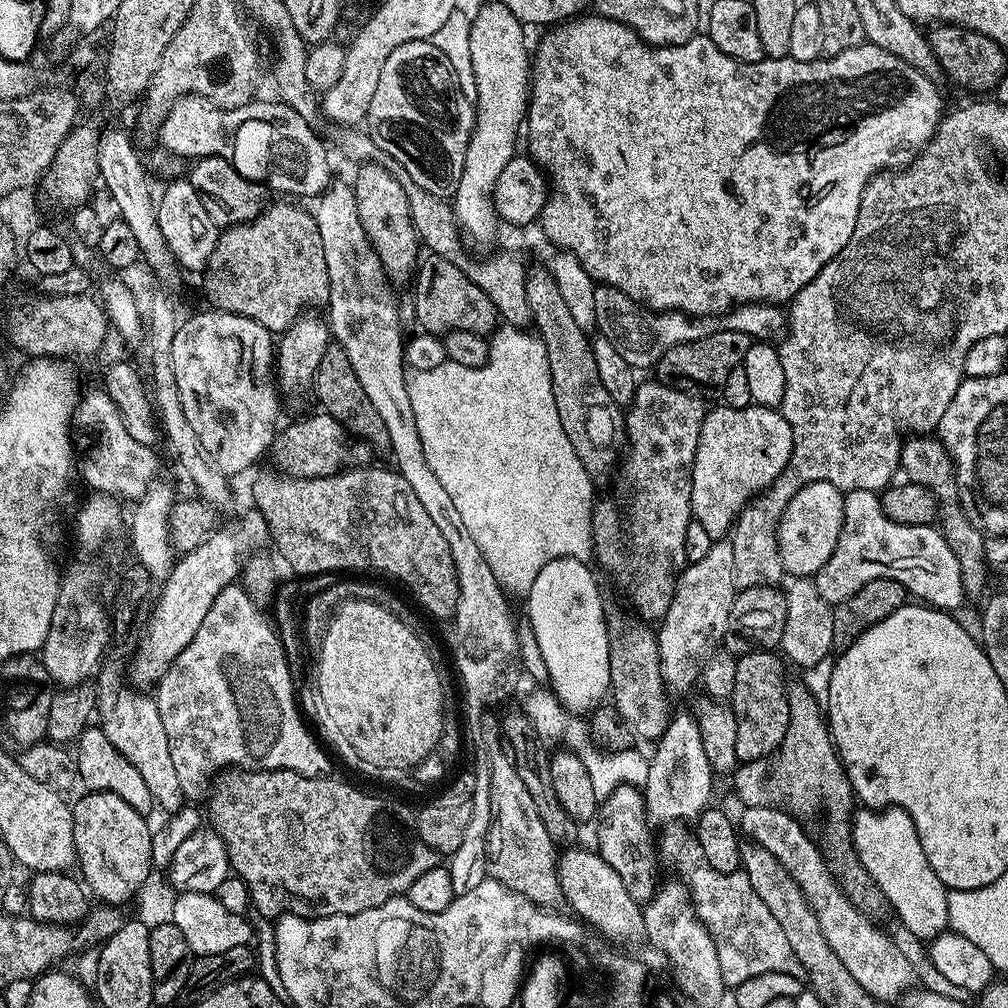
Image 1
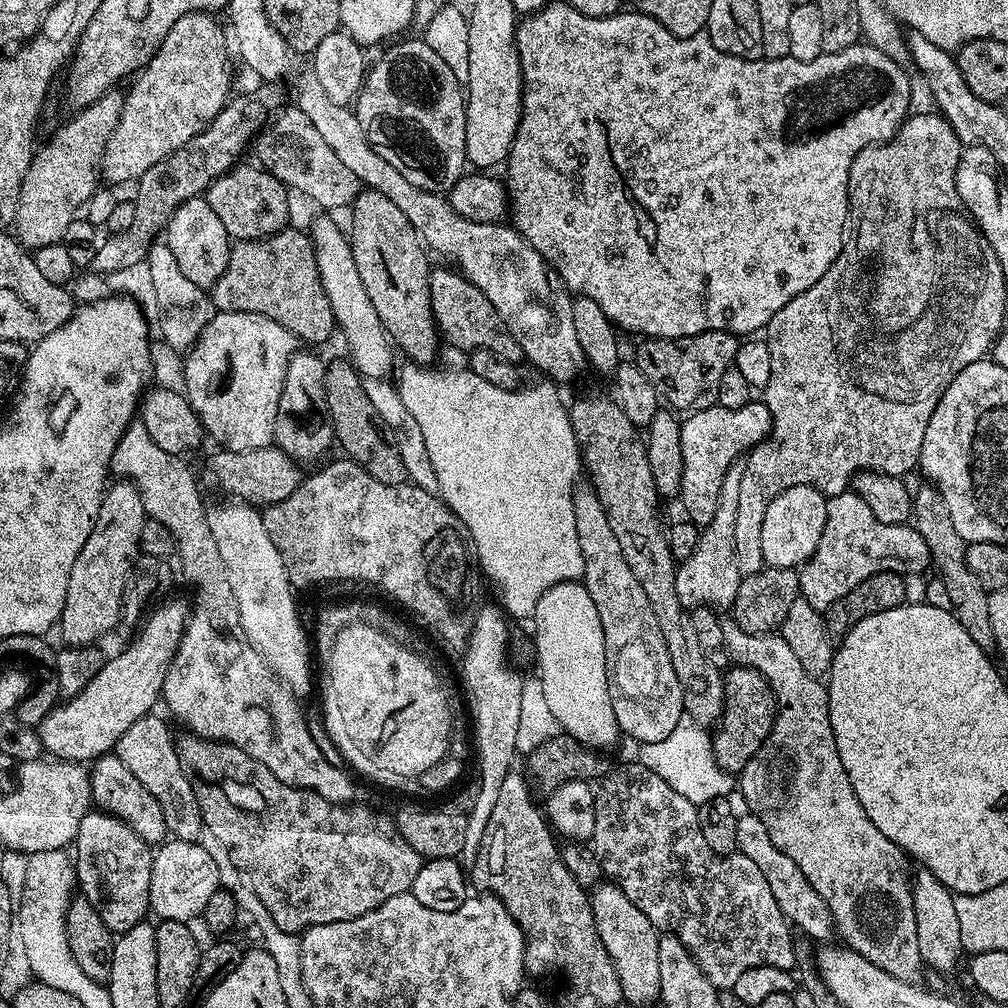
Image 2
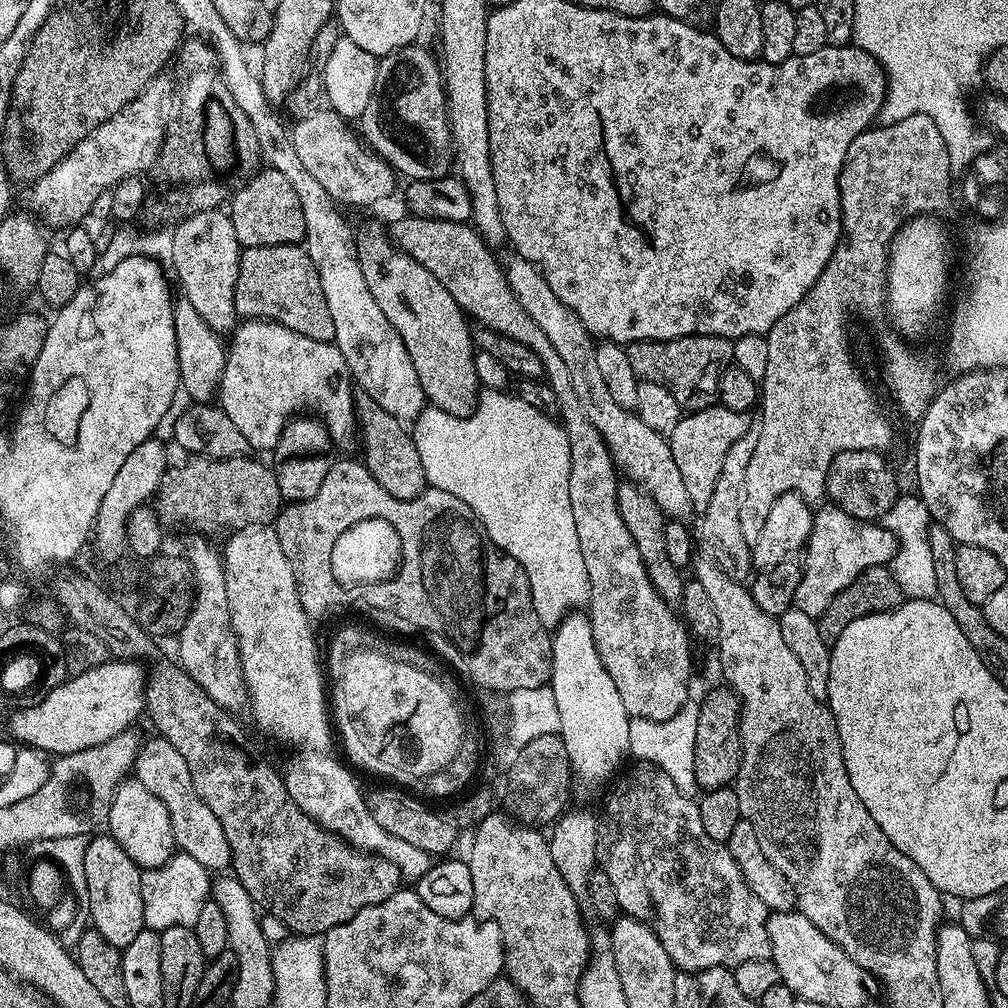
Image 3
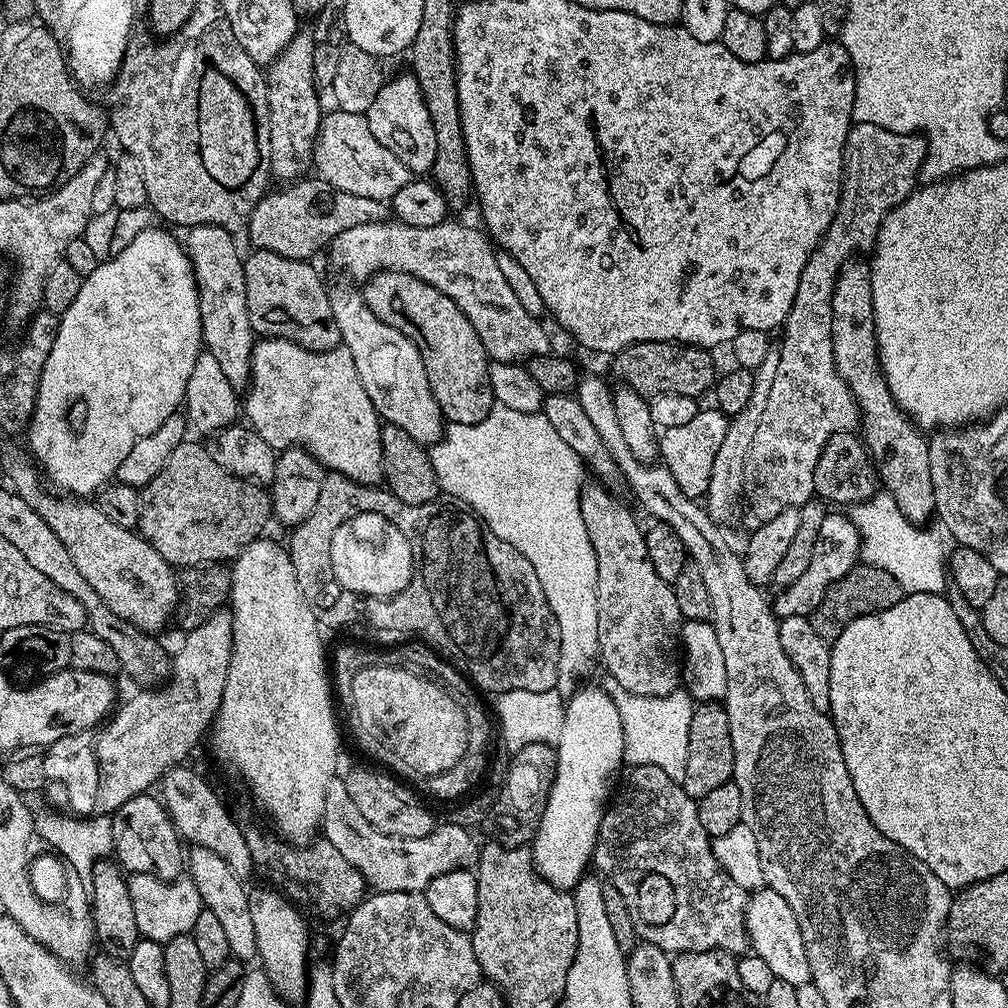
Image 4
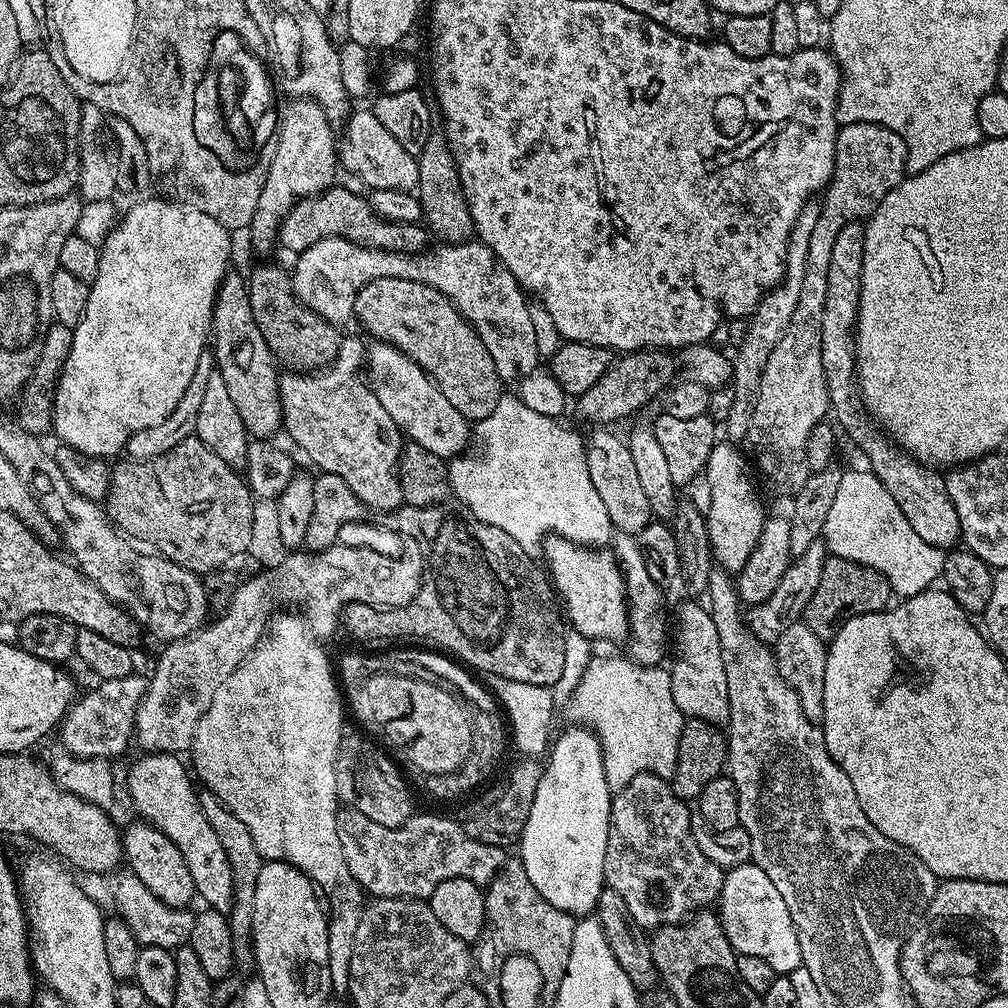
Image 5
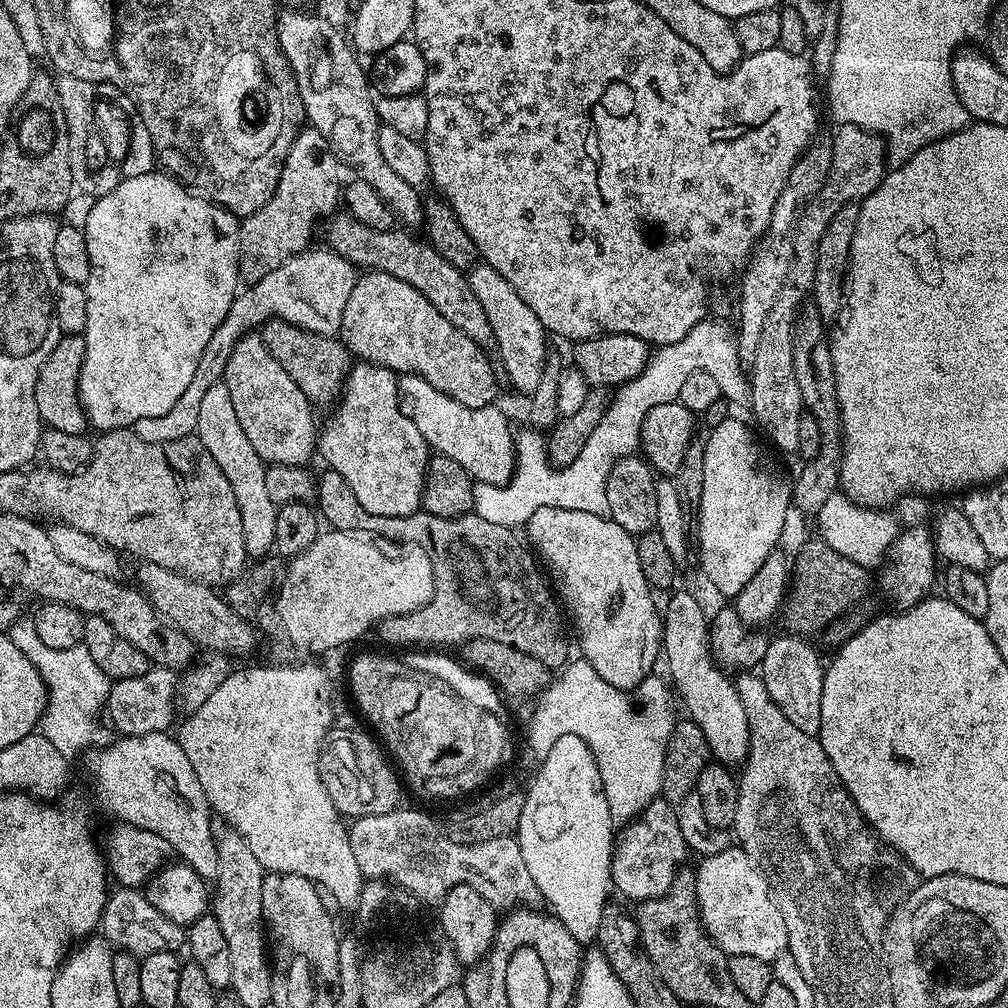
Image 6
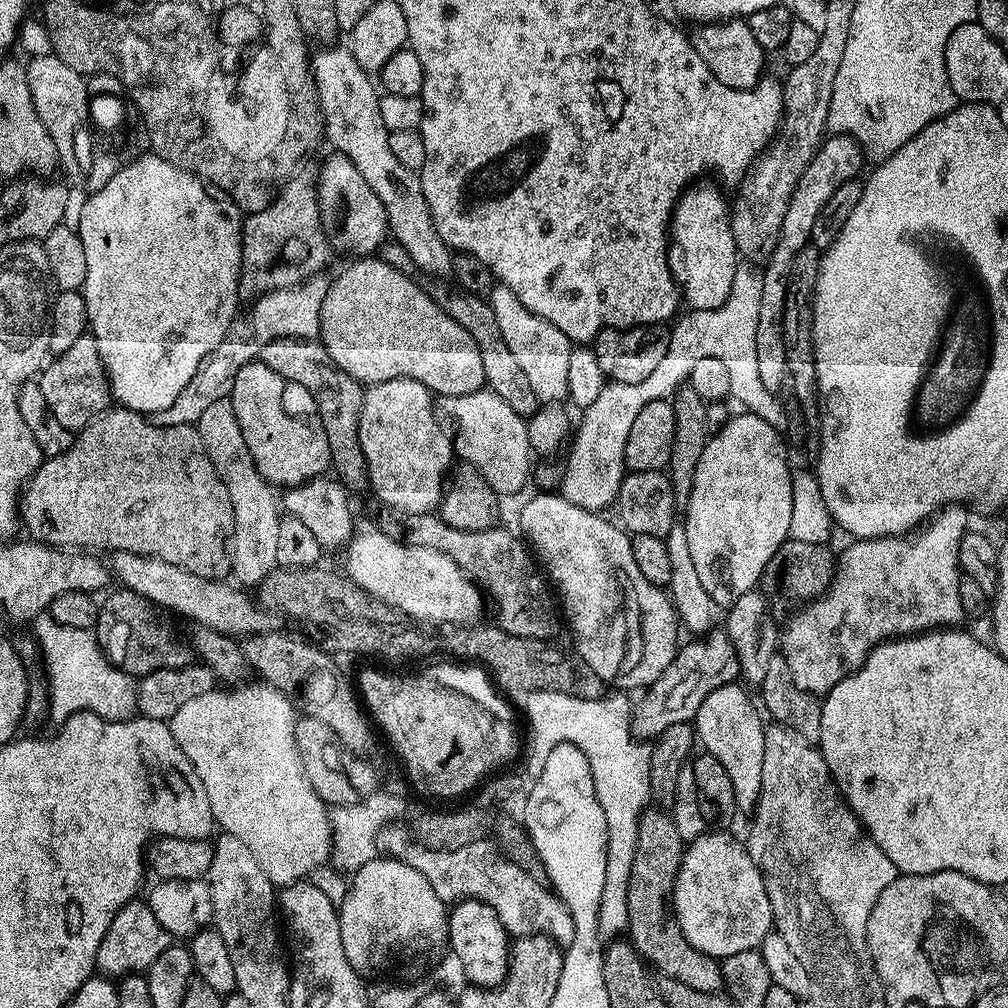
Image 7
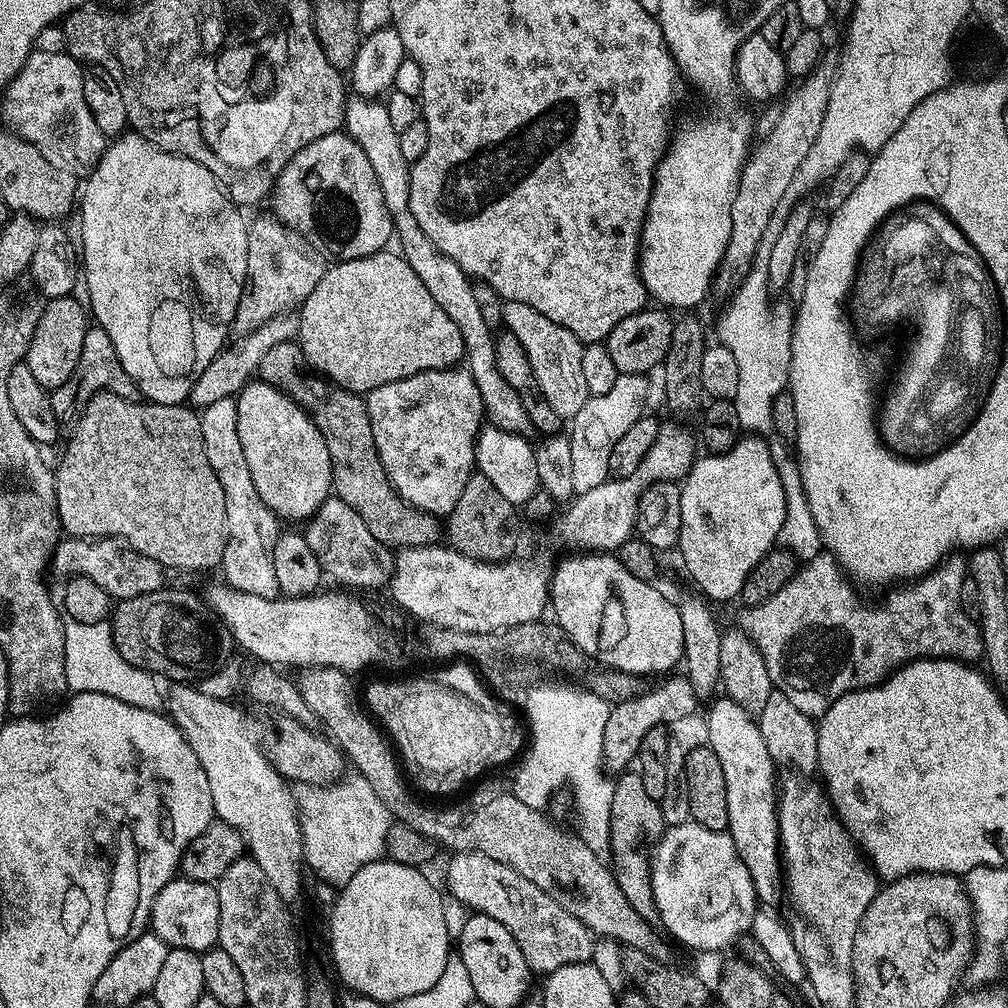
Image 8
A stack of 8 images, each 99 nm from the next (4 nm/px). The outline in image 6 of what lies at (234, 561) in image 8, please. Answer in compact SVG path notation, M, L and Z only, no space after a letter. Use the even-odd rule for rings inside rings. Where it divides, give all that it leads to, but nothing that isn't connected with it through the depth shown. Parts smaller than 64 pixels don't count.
M222 382L210 386L198 405L198 422L195 436L210 450L210 458L218 462L222 474L226 474L226 482L234 489L234 500L238 502L242 514L242 534L246 542L249 557L263 558L274 548L274 522L278 505L272 501L266 491L266 465L262 458L250 446L242 425L238 422L238 414L234 411L234 402L230 398L230 390Z

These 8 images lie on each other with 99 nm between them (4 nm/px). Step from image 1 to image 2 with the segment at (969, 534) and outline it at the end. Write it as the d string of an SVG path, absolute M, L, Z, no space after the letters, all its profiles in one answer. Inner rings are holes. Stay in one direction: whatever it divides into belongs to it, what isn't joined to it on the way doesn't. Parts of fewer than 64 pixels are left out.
M924 482L920 489L912 492L911 523L922 538L922 542L926 542L934 566L936 564L944 575L944 592L948 595L947 603L954 609L956 621L962 626L962 630L966 630L966 634L970 634L970 638L974 638L979 648L989 654L995 653L996 639L994 626L990 626L990 606L988 605L990 594L978 582L978 578L974 578L970 566L966 566L968 544L954 527L954 522L950 519L950 510L946 510L946 502L942 502L942 494L938 494L938 490L931 483Z

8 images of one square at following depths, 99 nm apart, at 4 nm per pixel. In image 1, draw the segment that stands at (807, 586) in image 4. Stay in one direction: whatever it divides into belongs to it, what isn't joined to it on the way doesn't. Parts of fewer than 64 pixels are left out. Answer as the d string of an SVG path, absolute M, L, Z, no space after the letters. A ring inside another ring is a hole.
M854 490L844 493L844 521L842 532L838 534L838 544L834 546L834 554L830 554L822 570L814 577L818 594L827 604L835 606L850 594L858 594L866 582L874 582L874 578L894 578L894 582L902 582L902 586L917 601L941 610L956 610L966 600L962 586L962 570L958 566L958 558L954 550L944 540L939 527L931 524L922 526L906 526L902 522L894 522L882 510L882 502L877 493L870 490Z

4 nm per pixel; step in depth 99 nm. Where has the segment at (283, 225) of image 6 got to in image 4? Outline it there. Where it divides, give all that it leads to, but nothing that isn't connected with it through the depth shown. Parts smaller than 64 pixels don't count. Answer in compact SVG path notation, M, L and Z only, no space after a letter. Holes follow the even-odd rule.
M301 27L295 37L266 72L267 97L270 102L268 115L269 146L271 148L270 172L280 182L296 182L314 164L316 136L320 133L320 96L314 76L313 29Z

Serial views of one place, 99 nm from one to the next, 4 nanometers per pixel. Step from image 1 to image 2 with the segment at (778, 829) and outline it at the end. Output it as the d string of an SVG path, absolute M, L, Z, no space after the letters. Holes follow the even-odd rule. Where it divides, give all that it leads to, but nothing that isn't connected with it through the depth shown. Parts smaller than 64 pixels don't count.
M740 814L737 815L736 821L738 822L737 849L746 858L750 858L750 862L756 863L758 870L762 870L762 875L770 886L770 894L774 894L784 917L797 929L800 927L805 932L801 932L805 937L813 941L820 940L819 942L831 941L834 936L834 925L830 906L826 906L822 894L818 894L818 890L814 890L814 886L806 882L806 874L798 870L798 862L794 862L794 858L784 854L774 844L770 838L770 830L762 826L762 818L751 814Z

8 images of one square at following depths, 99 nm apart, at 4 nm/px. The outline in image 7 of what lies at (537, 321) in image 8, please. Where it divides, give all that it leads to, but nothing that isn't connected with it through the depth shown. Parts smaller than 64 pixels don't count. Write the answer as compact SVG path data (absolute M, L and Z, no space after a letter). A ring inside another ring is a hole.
M497 283L495 285L490 295L490 303L494 310L494 318L502 330L502 338L506 338L506 346L510 346L514 358L525 371L526 378L530 381L530 387L534 389L534 394L538 394L541 402L563 401L568 396L567 383L569 381L570 356L574 349L573 341L568 340L566 334L562 334L562 330L558 330L558 326L554 326L554 322L546 322L546 318L538 318L538 314L526 310L526 306L522 306L522 302L518 302L514 290L510 290L505 284Z

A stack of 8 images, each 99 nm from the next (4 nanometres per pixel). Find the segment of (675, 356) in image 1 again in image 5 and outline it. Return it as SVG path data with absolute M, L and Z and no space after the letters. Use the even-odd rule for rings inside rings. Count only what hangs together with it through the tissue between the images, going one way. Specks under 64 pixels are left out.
M641 348L639 352L626 352L617 359L586 394L575 401L576 412L592 426L612 426L619 420L635 414L655 396L663 397L672 387L676 376L676 360L671 351L658 348Z

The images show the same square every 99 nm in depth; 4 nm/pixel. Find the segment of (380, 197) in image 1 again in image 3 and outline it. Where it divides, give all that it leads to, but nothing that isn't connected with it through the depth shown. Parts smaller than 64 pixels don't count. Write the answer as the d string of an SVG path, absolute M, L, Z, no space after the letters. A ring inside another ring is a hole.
M368 224L364 229L359 229L356 232L356 249L362 274L366 274L366 282L372 285L374 302L378 302L382 314L386 314L394 330L400 332L402 342L410 354L410 362L414 362L414 370L418 370L418 382L424 391L425 401L446 414L469 416L476 408L482 391L478 374L475 373L475 356L478 349L470 328L468 332L469 321L466 314L460 309L458 302L450 298L450 290L446 290L446 286L442 286L442 282L438 282L438 278L434 278L434 274L430 274L426 266L422 266L410 254L396 247L385 225L383 228L380 224Z

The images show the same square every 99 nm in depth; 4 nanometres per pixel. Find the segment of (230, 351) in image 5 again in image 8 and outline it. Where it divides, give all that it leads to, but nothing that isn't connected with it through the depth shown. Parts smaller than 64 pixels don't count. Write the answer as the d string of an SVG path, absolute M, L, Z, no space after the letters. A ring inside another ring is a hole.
M256 378L248 383L239 396L235 397L235 402L238 406L238 438L246 450L246 463L250 466L250 478L254 478L258 496L281 521L311 520L334 492L332 459L330 450L326 450L326 438L322 438L318 426L300 405L295 404L286 393L279 392L275 386L267 384L262 379Z

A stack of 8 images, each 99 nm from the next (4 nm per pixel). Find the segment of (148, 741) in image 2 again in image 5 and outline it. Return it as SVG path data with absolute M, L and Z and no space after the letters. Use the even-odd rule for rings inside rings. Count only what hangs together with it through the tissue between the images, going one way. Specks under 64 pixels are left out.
M204 790L199 793L202 814L206 814L206 822L214 828L214 834L218 834L218 842L222 842L222 850L226 850L226 858L230 862L230 870L234 878L234 890L232 891L232 910L228 916L228 925L232 931L234 942L234 954L237 965L251 965L252 942L249 937L252 934L252 907L254 906L254 886L258 878L258 870L262 863L260 851L254 846L254 838L250 838L250 830L246 830L246 822L238 822L235 814L226 805L213 796L211 792Z

